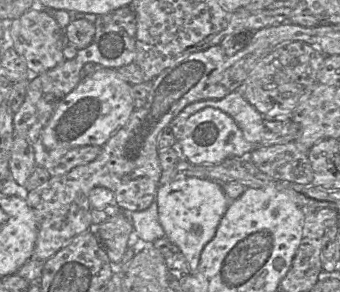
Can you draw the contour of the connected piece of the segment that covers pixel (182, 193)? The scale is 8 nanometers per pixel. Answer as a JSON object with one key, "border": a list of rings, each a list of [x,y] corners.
{"border":[[[187,177],[160,185],[156,201],[159,220],[165,236],[183,254],[191,273],[196,272],[202,251],[215,236],[217,227],[231,200],[219,183],[197,177]]]}

